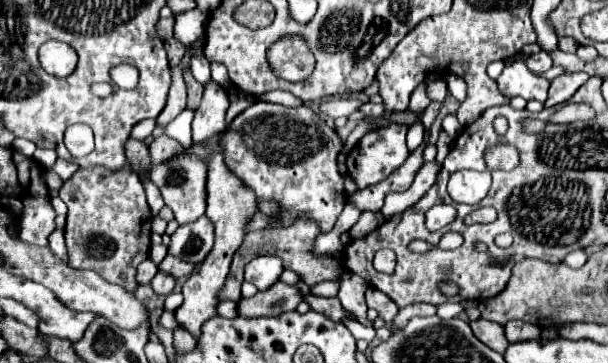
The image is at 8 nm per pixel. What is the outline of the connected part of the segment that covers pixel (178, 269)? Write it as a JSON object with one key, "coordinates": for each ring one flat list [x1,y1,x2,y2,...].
{"coordinates":[[166,256,166,258,158,264,158,270,160,270,160,272,166,272,166,274,170,274,170,276,174,276,174,278,178,280,178,278,182,278,182,276,192,274,194,266,182,262,182,260,178,260,178,258,168,258,168,256]]}

